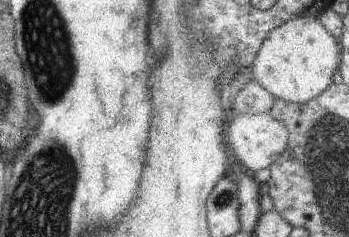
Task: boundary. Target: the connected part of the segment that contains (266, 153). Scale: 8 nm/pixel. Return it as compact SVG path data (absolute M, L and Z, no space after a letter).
M234 112L225 125L223 134L232 157L252 172L273 166L288 149L287 127L270 114L237 114Z

